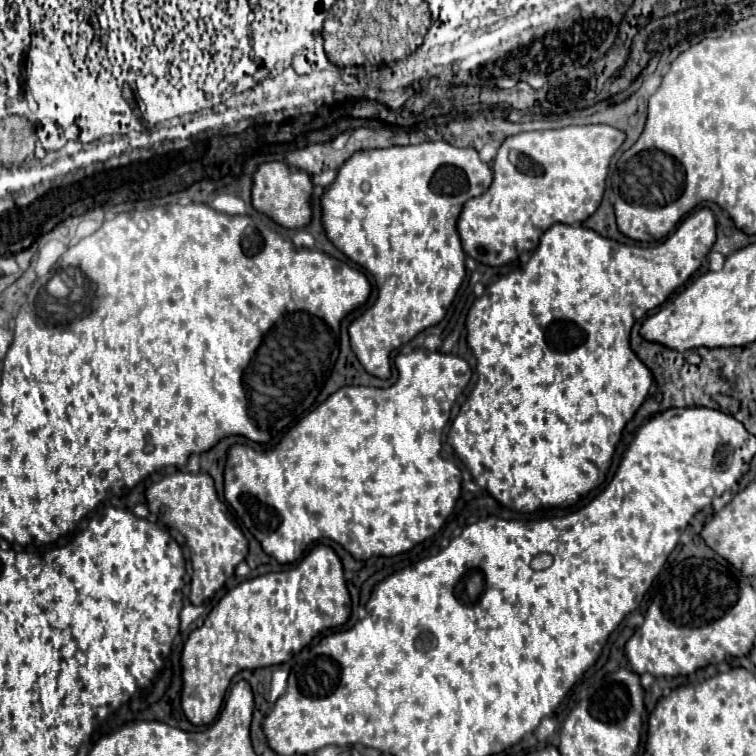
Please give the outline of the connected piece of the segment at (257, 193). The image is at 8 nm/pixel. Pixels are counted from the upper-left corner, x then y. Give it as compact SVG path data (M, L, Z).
M265 162L253 174L251 204L255 210L267 214L279 226L297 230L305 228L311 222L311 206L309 206L311 192L313 192L313 182L307 172L289 168L285 166L285 162Z

